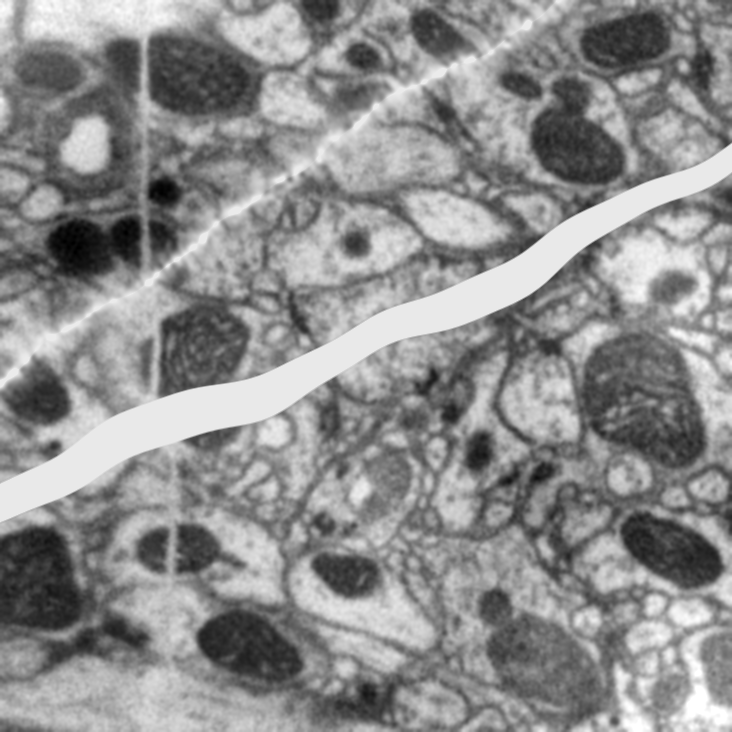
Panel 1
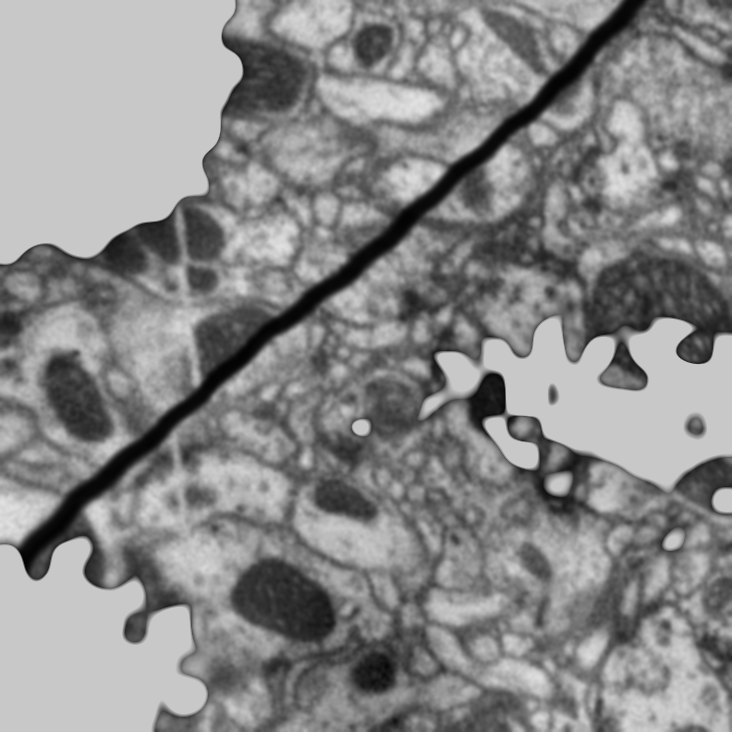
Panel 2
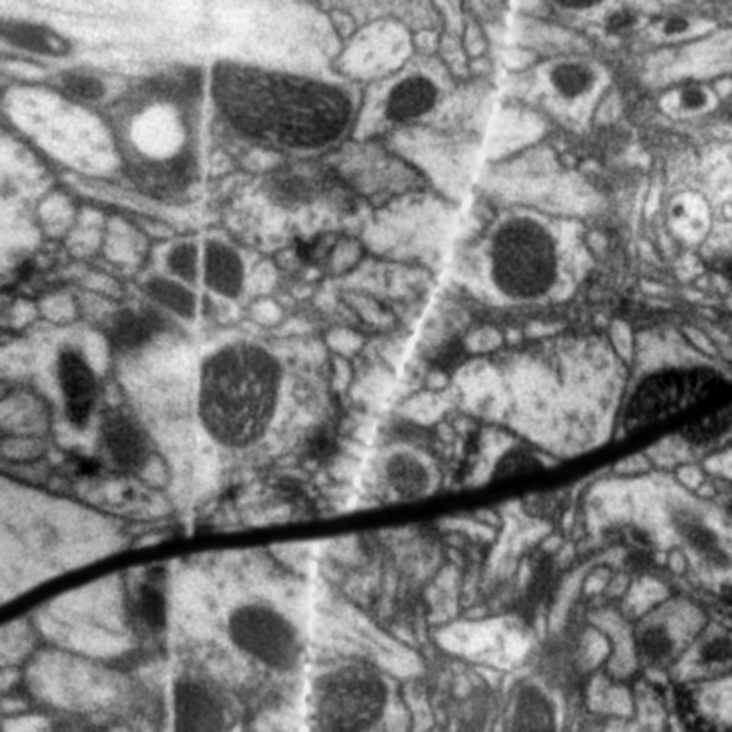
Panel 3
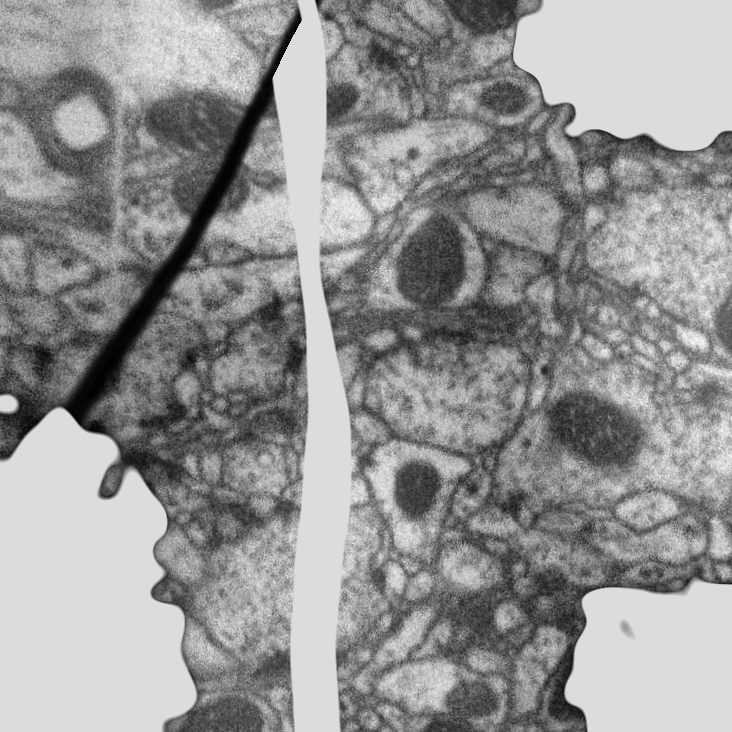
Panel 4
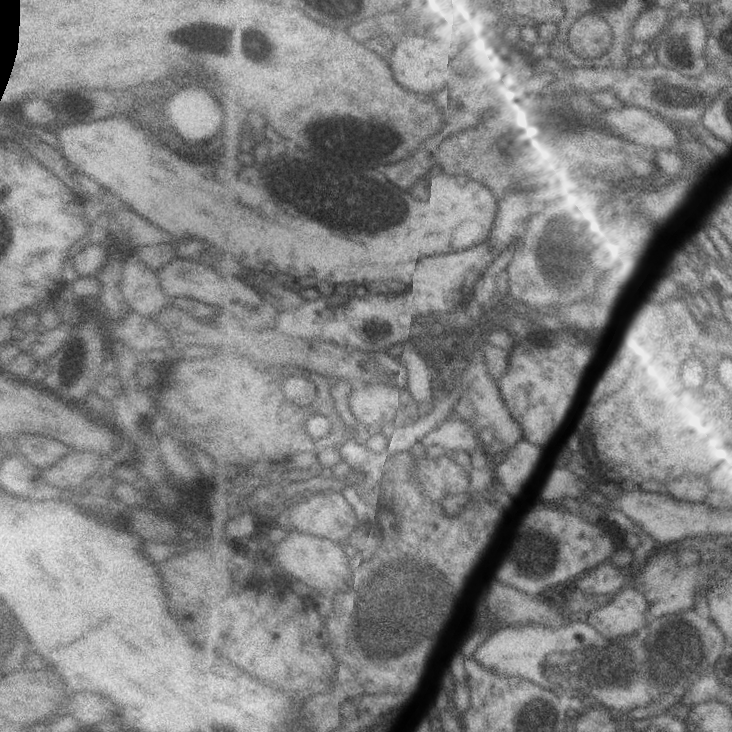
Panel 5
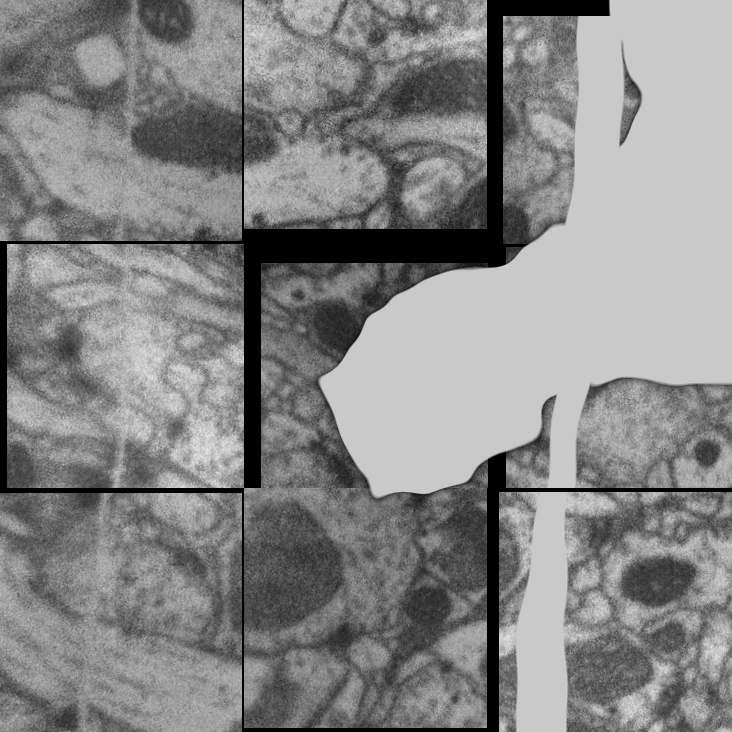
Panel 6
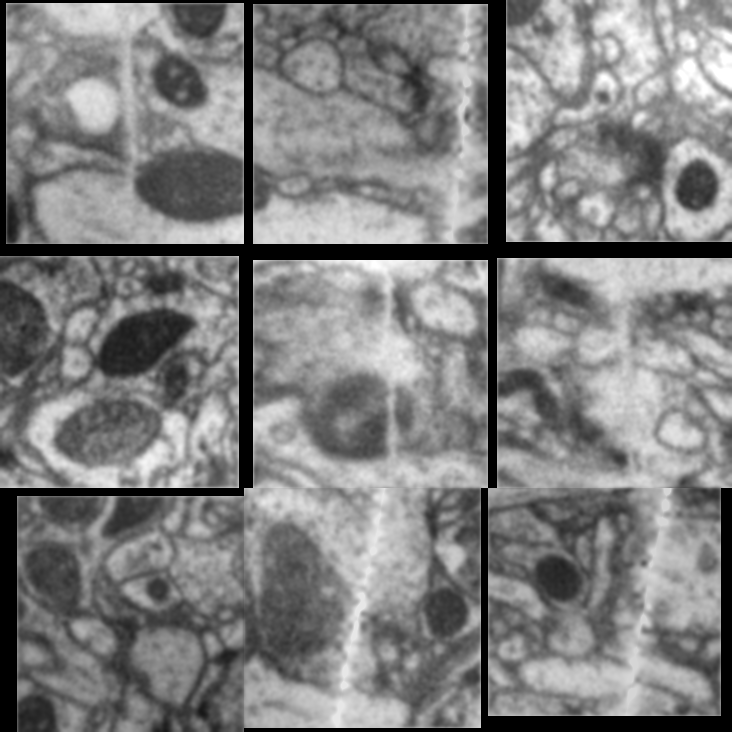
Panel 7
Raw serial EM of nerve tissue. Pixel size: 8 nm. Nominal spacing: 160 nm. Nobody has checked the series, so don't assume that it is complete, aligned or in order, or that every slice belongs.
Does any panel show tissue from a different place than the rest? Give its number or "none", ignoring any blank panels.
none

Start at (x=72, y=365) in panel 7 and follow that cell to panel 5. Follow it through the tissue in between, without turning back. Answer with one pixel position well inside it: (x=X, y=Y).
(x=627, y=615)

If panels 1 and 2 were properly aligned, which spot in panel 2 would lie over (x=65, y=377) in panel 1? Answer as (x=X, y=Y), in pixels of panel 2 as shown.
(x=107, y=399)

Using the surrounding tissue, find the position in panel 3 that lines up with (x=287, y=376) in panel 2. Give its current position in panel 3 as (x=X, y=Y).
(x=310, y=457)

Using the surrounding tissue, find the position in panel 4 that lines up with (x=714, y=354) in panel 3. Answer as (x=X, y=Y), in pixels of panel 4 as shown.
(x=618, y=367)

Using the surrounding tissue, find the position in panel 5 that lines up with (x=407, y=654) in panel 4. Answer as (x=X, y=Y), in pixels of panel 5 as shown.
(x=485, y=621)

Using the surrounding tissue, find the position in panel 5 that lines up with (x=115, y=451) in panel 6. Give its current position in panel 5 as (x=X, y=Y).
(x=215, y=493)

